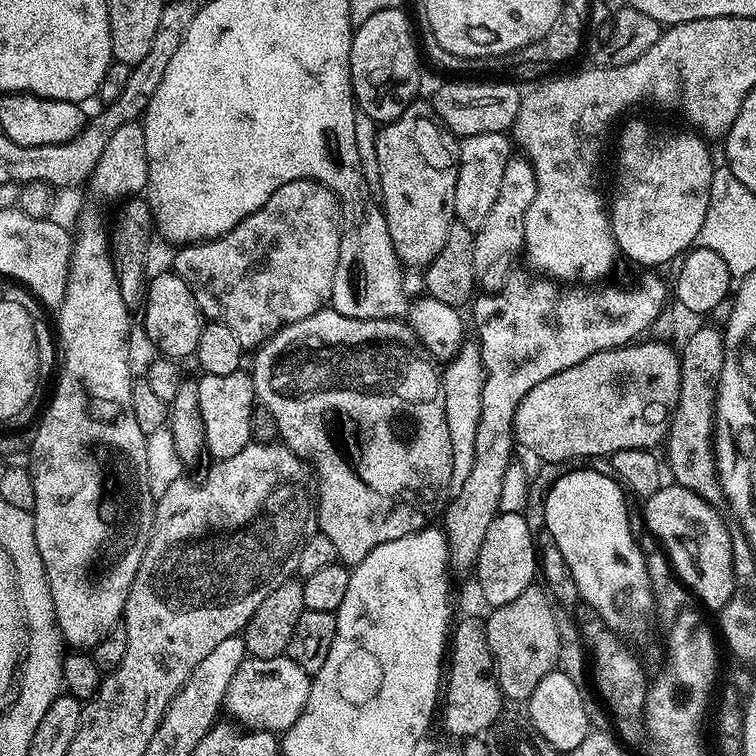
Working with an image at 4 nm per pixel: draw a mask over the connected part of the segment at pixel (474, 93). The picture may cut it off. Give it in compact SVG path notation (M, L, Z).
M452 78L430 97L438 118L457 138L491 132L507 133L515 125L522 99L521 89L512 84L467 84L467 79Z

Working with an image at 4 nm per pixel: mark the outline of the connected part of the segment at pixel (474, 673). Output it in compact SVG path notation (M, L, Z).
M464 616L455 621L450 633L450 655L446 660L446 679L442 684L442 707L438 720L452 736L476 738L487 733L494 721L502 715L500 688L492 675L492 655L486 642L484 620Z

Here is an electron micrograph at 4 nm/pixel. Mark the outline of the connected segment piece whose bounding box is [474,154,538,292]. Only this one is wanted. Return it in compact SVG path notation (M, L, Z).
M513 155L506 162L506 175L502 178L502 190L498 190L498 202L494 202L490 214L486 214L486 222L482 222L480 229L474 233L476 282L484 292L498 292L509 283L508 271L512 268L512 259L521 255L524 249L524 215L526 210L530 210L530 202L534 202L537 190L534 166L527 155Z

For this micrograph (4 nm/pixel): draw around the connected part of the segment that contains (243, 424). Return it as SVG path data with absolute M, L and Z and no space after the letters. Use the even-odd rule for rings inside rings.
M244 370L234 374L204 374L196 380L196 385L206 452L212 455L213 461L234 458L234 454L252 443L250 414L257 399L251 375Z

